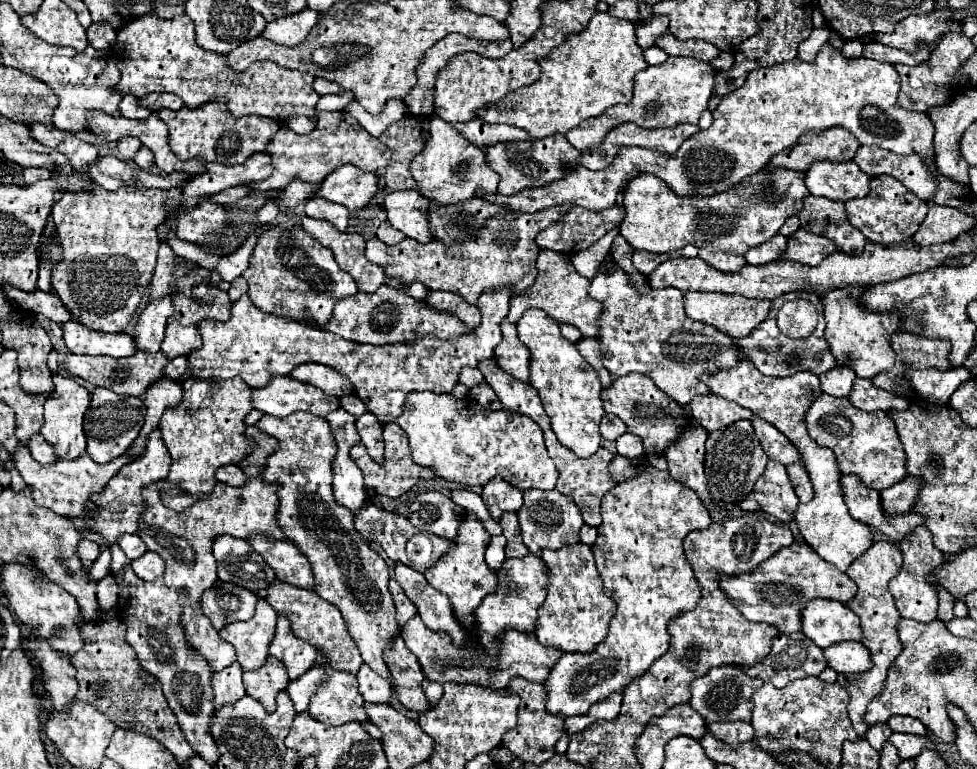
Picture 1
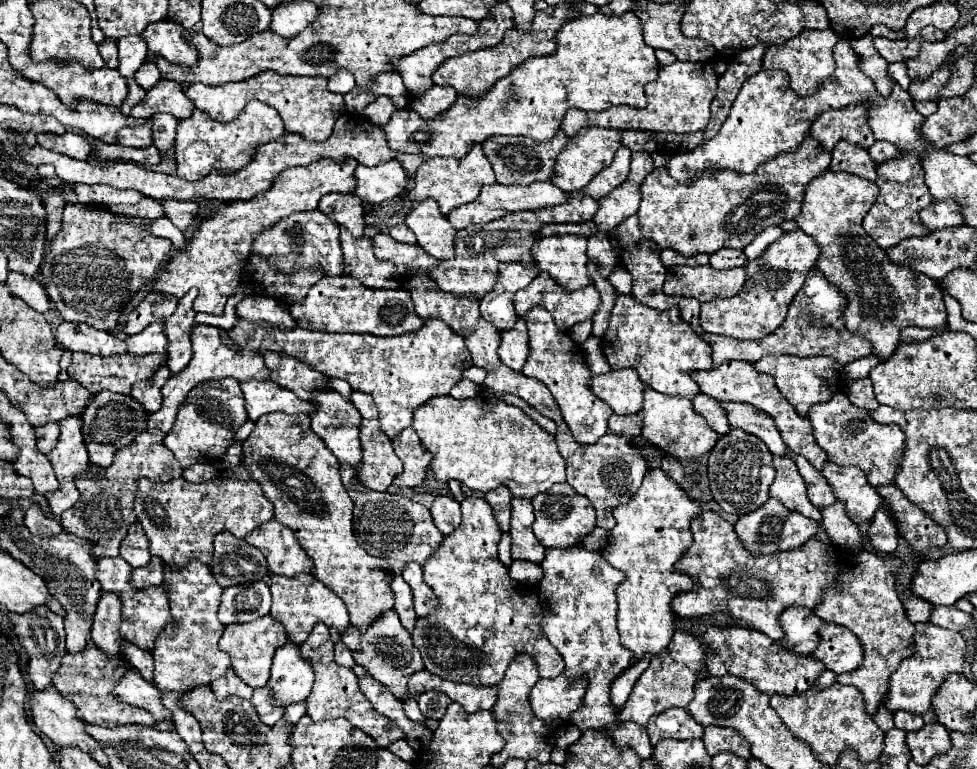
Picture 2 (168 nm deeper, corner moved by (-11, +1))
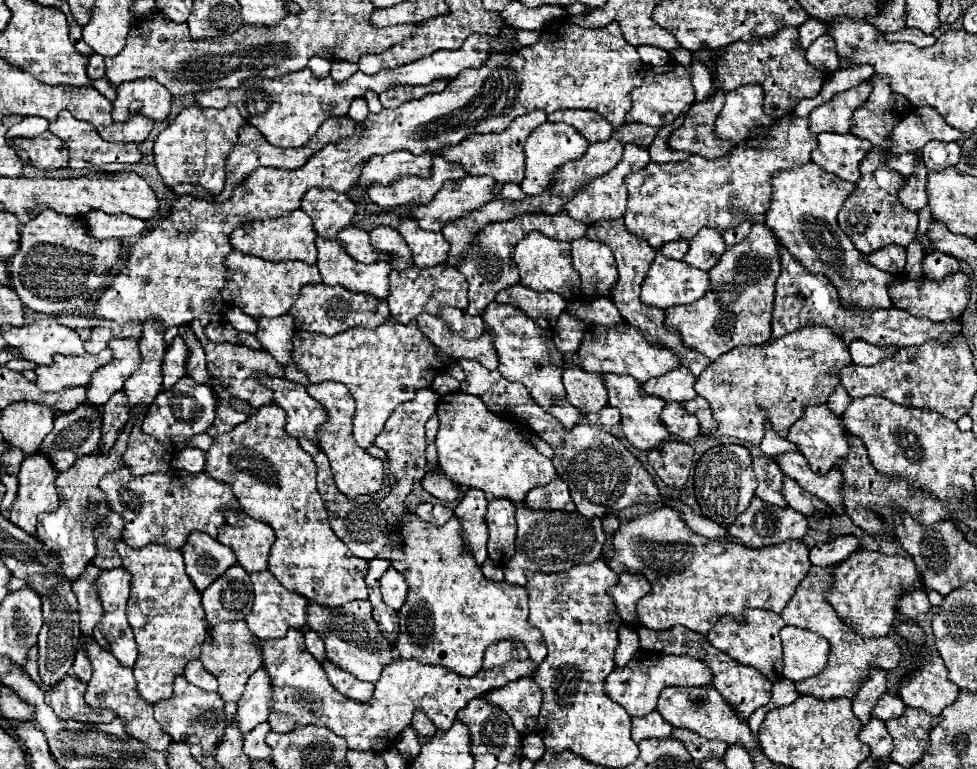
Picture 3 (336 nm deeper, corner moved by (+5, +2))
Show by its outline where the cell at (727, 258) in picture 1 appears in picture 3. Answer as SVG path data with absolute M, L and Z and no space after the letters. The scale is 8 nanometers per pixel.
M704 227L692 241L690 241L690 249L684 255L684 261L696 269L702 271L710 271L720 255L724 253L724 239L720 235L720 231L712 229L712 227Z

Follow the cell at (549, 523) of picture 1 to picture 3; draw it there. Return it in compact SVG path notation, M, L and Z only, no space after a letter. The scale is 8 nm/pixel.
M556 477L554 481L550 481L546 487L536 487L530 491L526 505L532 509L544 509L544 511L576 511L576 505L568 493L568 485L564 485L560 481L560 477Z

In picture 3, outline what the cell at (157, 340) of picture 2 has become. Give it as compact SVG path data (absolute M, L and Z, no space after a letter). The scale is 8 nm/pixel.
M112 339L108 347L112 349L112 361L98 367L88 385L86 403L94 407L102 407L116 391L122 391L128 375L136 371L136 365L140 365L140 349L136 339Z

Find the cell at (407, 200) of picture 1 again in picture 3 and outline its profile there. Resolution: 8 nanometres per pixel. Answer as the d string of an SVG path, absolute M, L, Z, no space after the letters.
M402 217L398 225L398 233L404 237L408 247L412 249L414 265L420 269L442 265L448 259L448 241L442 233L424 231L410 217Z

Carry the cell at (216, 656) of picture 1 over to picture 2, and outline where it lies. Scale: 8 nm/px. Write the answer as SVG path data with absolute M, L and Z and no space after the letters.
M196 562L180 570L164 568L164 584L170 586L170 612L178 622L176 628L166 628L154 644L154 682L160 690L182 692L188 686L208 686L212 680L222 678L232 660L228 652L218 648L224 624L218 620L218 606L222 588L214 580L208 566Z

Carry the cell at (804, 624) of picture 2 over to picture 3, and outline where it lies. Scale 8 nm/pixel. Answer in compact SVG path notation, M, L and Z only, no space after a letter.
M746 609L744 623L738 623L730 615L724 615L710 629L706 639L710 645L714 645L716 649L730 655L734 661L758 669L768 681L774 683L774 681L782 679L782 643L780 643L780 629L782 627L784 627L784 621L778 613L760 611L760 609Z

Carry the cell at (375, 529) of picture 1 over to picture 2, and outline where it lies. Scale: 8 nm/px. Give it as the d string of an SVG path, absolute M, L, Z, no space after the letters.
M346 464L340 466L342 466L342 482L346 484L346 488L352 488L350 498L354 500L354 532L360 546L368 554L378 558L394 558L400 562L426 564L444 540L442 532L432 522L430 510L422 504L402 498L400 494L368 490L358 482L356 471L351 466Z

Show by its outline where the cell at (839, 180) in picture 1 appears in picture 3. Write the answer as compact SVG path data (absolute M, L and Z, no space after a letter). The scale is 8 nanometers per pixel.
M824 133L818 135L818 147L812 151L812 163L822 167L828 173L838 175L850 183L860 179L860 161L872 151L872 143L846 135Z

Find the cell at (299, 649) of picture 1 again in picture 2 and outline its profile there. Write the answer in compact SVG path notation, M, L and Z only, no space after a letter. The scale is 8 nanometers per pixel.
M286 640L286 644L276 650L274 664L272 664L272 674L270 674L270 680L268 680L268 686L274 688L274 704L286 704L288 706L296 700L308 698L308 694L312 692L312 684L314 684L312 662L302 656L300 644L292 642L292 640Z

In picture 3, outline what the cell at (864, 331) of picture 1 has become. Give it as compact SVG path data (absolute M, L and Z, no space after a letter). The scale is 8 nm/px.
M814 163L792 167L786 171L772 173L772 199L766 211L766 225L782 241L782 245L800 261L804 267L810 267L812 273L822 273L838 289L840 299L846 307L862 311L878 311L892 307L888 297L888 283L894 275L876 271L860 259L860 251L852 245L848 235L838 227L836 215L854 191L854 183L848 183Z

